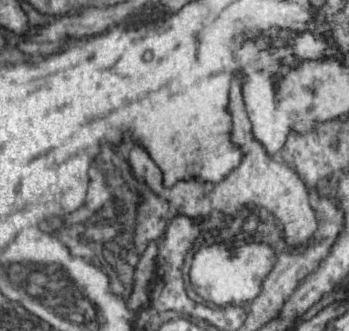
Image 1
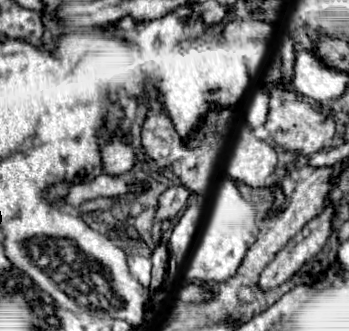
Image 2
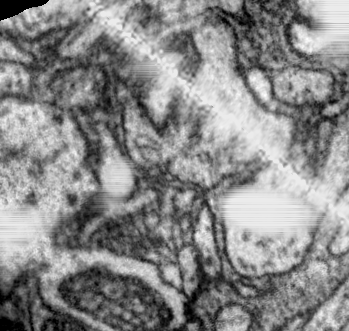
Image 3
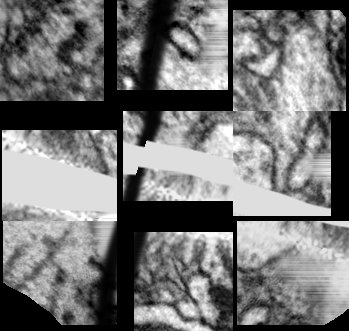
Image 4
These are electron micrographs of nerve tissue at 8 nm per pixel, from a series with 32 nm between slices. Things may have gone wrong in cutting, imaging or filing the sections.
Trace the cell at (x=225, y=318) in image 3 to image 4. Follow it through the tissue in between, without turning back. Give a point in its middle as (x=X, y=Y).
(x=255, y=316)

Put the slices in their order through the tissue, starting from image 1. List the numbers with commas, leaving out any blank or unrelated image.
1, 2, 3, 4

